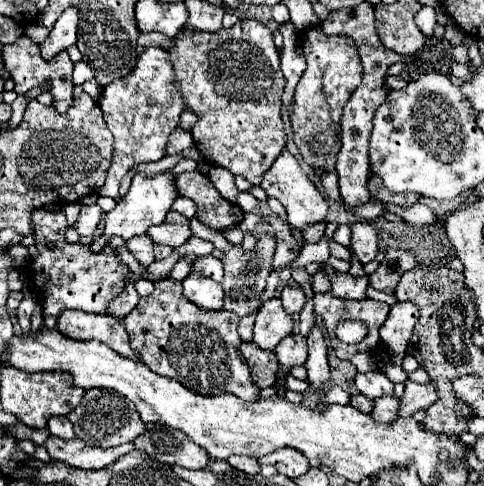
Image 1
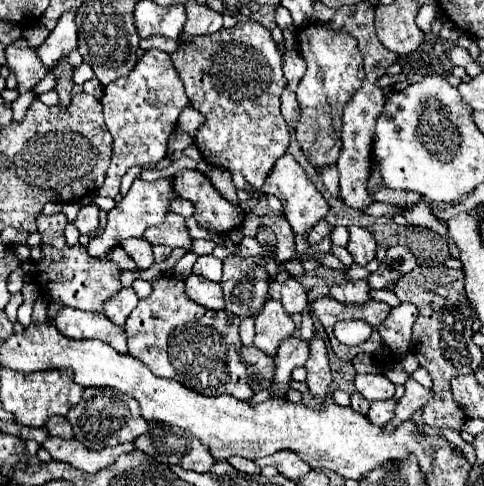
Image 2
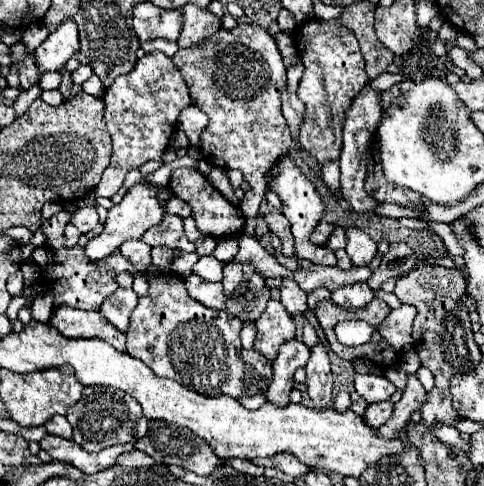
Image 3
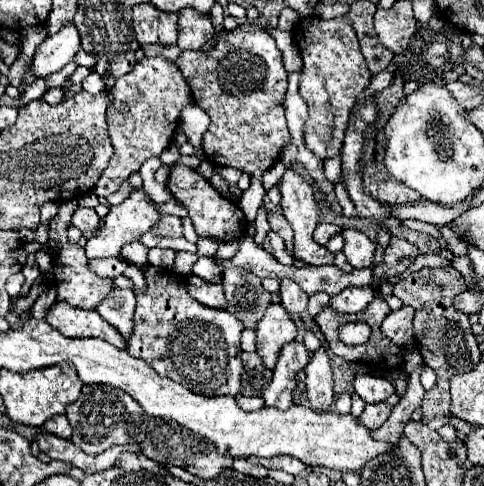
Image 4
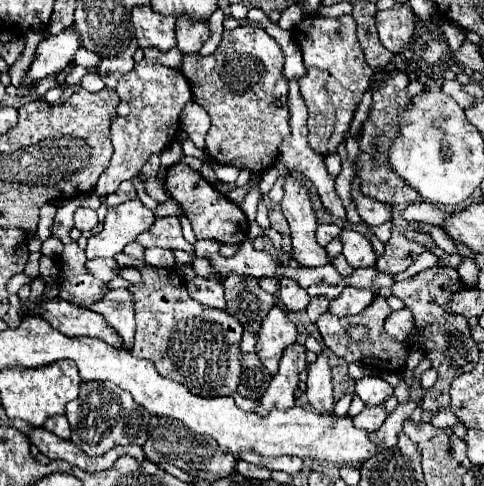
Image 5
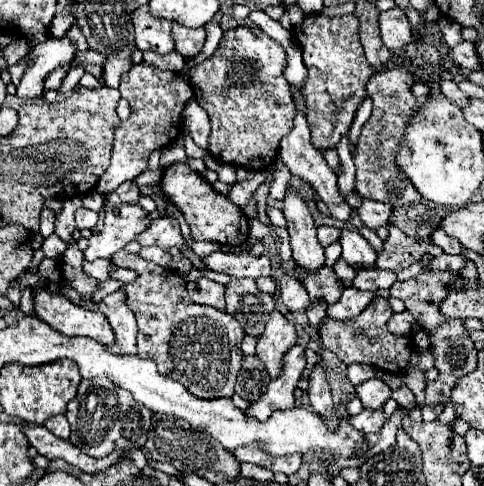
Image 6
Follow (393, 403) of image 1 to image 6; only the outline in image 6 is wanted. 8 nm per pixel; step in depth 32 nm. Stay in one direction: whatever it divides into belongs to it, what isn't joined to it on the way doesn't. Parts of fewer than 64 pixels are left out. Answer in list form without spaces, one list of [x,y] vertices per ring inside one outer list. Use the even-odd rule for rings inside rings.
[[[364,408],[360,414],[356,414],[356,416],[350,418],[352,426],[354,426],[356,430],[362,430],[364,434],[378,432],[378,430],[382,428],[384,420],[386,420],[386,416],[384,416],[382,408],[378,408],[378,410],[368,410],[368,408]]]

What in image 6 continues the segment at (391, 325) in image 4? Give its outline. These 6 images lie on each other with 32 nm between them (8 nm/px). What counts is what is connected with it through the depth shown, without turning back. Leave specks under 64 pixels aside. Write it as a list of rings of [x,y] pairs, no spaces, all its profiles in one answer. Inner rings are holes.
[[[396,312],[390,320],[388,320],[388,330],[394,336],[412,336],[414,332],[414,318],[410,316],[410,312]]]

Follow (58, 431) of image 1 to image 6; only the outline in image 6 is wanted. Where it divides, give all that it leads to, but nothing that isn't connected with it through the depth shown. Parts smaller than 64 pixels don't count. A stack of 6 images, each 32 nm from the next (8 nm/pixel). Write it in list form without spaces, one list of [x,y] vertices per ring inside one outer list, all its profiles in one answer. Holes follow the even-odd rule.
[[[52,416],[52,420],[48,420],[44,424],[52,434],[56,434],[58,438],[68,438],[70,436],[70,426],[68,426],[68,420],[66,416]]]

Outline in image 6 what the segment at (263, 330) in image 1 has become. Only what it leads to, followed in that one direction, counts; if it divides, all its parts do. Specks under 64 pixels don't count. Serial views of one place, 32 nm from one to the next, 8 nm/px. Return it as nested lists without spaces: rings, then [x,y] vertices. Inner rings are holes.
[[[272,310],[264,334],[258,338],[256,356],[266,366],[272,378],[280,376],[282,358],[290,346],[296,344],[296,328],[280,310]]]

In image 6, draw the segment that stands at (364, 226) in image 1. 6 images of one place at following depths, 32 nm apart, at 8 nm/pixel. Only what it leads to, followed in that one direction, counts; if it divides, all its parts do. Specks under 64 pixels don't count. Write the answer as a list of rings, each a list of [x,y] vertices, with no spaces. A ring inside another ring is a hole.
[[[342,230],[340,244],[342,244],[342,258],[352,266],[372,266],[376,262],[374,248],[360,232]]]

